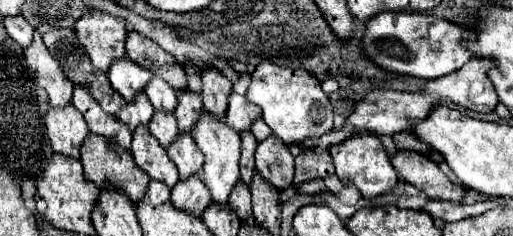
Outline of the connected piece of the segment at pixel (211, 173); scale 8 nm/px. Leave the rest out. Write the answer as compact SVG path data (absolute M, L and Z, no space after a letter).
M202 113L200 117L200 125L196 125L196 129L192 129L192 139L196 141L198 149L204 153L206 161L204 161L204 169L202 169L202 183L208 187L210 195L212 195L212 203L226 207L228 205L228 197L234 189L234 185L240 179L240 171L238 171L238 159L240 159L240 135L232 129L228 129L228 125L224 121L212 121L212 117L208 117L208 113Z

